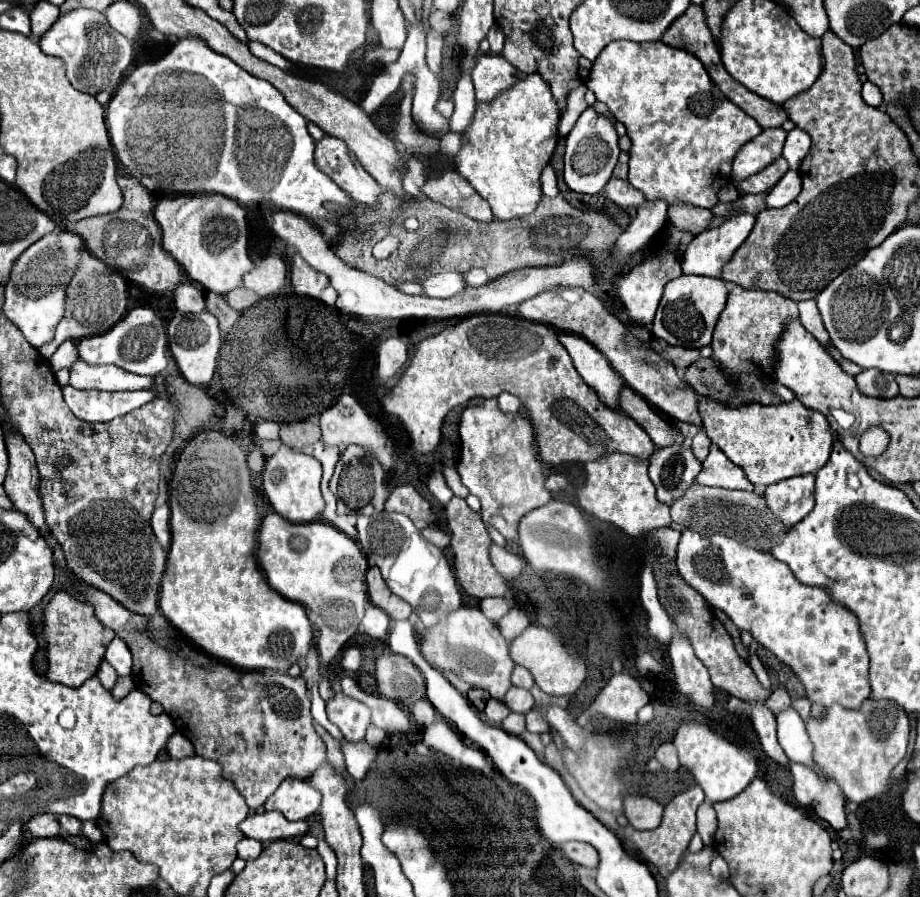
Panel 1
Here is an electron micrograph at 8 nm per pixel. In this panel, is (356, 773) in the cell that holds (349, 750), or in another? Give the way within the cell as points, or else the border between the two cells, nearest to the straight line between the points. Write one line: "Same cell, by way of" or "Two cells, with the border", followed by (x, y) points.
Same cell, by way of (356, 762)

